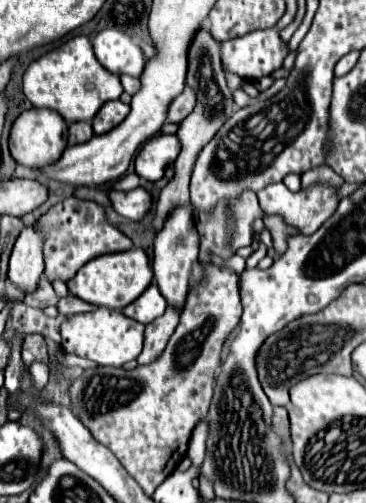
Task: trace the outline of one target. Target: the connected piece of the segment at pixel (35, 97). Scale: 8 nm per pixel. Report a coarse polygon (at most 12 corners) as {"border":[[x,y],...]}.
{"border":[[86,36],[34,60],[24,96],[66,122],[118,100],[120,76]]}

